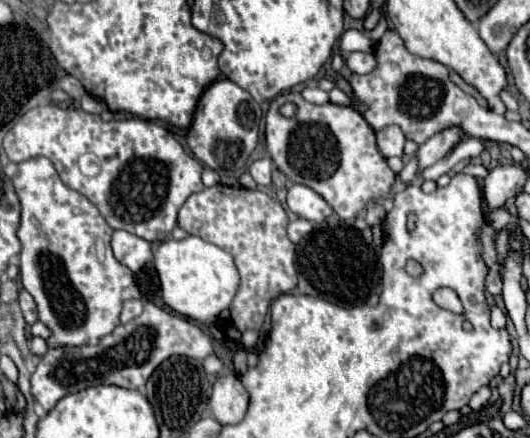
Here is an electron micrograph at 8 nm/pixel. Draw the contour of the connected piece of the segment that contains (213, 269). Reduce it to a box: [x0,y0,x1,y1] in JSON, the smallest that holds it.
[154,237,240,325]

